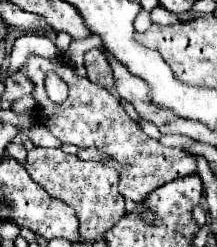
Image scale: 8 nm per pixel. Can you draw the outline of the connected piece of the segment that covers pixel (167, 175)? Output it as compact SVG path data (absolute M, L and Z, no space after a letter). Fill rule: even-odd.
M30 57L22 71L34 81L34 99L40 107L38 121L44 123L62 143L72 143L78 147L98 147L100 151L108 153L112 159L122 161L128 165L128 169L120 171L120 193L126 199L132 199L136 203L144 203L148 193L152 193L156 187L162 187L164 183L192 175L197 172L197 162L194 155L186 153L178 147L164 147L156 139L148 137L136 121L128 117L128 113L122 109L116 95L112 95L108 89L100 87L98 83L92 83L90 79L78 77L74 73L74 67L66 61L50 61L42 57ZM48 71L56 71L70 87L70 95L64 103L52 103L48 99L48 93L44 89L44 75Z

